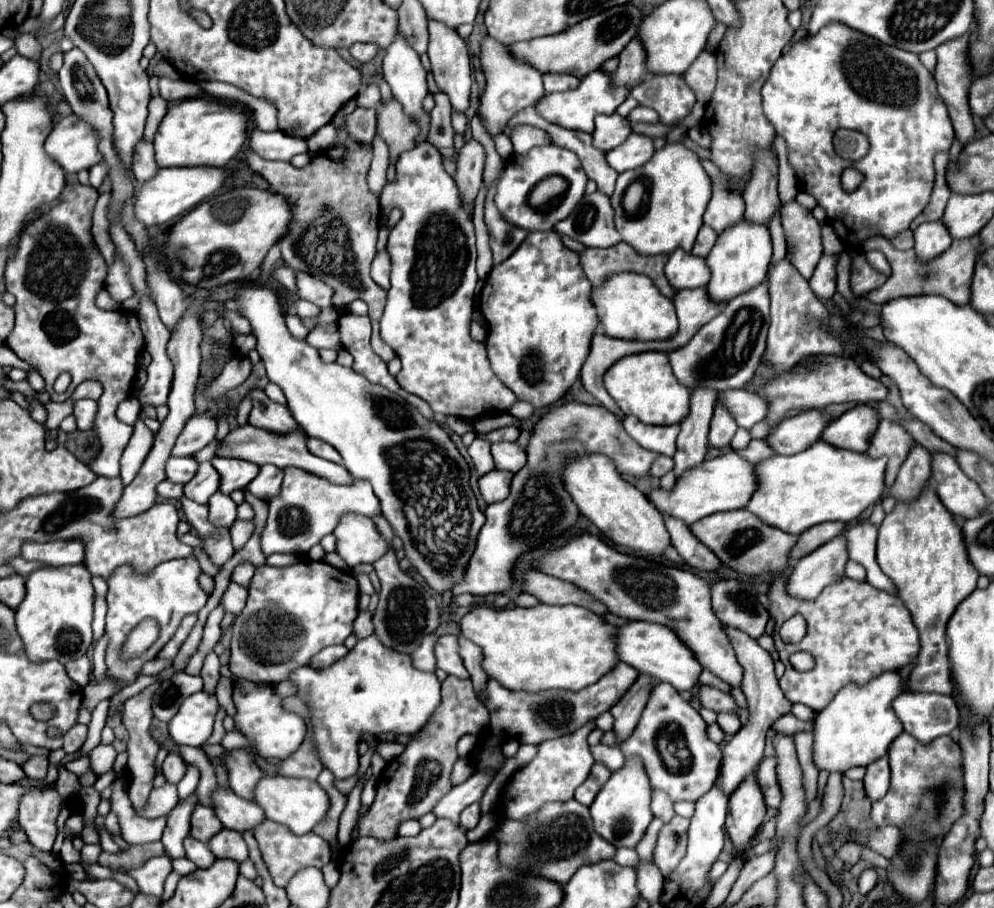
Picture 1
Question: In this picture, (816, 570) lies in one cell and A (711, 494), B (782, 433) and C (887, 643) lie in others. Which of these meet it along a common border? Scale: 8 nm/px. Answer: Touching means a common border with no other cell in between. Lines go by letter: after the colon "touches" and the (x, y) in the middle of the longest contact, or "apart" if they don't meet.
A: apart
B: apart
C: touches (813, 599)

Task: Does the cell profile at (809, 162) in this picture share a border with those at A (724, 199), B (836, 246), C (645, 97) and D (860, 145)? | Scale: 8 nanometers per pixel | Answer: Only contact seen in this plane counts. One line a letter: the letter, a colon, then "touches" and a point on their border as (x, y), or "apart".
A: apart
B: touches (837, 235)
C: apart
D: touches (853, 130)

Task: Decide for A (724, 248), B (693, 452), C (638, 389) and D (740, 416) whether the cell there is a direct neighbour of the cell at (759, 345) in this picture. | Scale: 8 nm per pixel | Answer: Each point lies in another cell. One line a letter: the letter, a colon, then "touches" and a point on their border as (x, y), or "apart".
A: touches (745, 292)
B: touches (705, 387)
C: touches (675, 375)
D: touches (731, 389)

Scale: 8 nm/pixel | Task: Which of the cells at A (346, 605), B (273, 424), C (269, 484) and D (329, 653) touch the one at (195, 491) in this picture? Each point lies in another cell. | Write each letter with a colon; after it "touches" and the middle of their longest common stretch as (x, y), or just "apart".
A: apart
B: apart
C: apart
D: apart

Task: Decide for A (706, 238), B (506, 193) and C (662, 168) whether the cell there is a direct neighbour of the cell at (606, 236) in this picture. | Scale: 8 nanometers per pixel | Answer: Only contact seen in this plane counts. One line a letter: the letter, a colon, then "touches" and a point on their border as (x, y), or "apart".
A: apart
B: touches (569, 213)
C: touches (613, 219)

